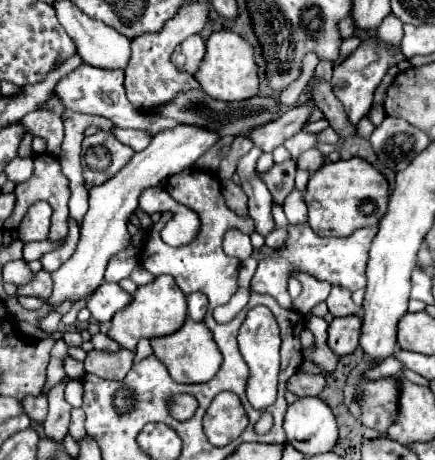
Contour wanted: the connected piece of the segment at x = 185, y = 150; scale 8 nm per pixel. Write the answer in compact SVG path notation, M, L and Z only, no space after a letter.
M180 124L172 130L164 130L156 134L150 142L150 146L142 152L138 152L130 164L120 170L112 180L104 182L102 186L92 188L90 194L90 210L86 212L82 224L80 224L80 240L76 246L74 256L64 262L56 272L52 272L54 288L52 296L48 298L50 306L58 306L66 300L78 302L86 300L102 282L104 282L104 270L108 260L120 252L124 246L132 244L132 238L128 234L128 222L134 210L138 208L138 198L146 188L162 186L166 180L174 174L178 174L184 168L190 168L196 164L196 160L220 140L216 132L204 130L200 126L186 126Z

